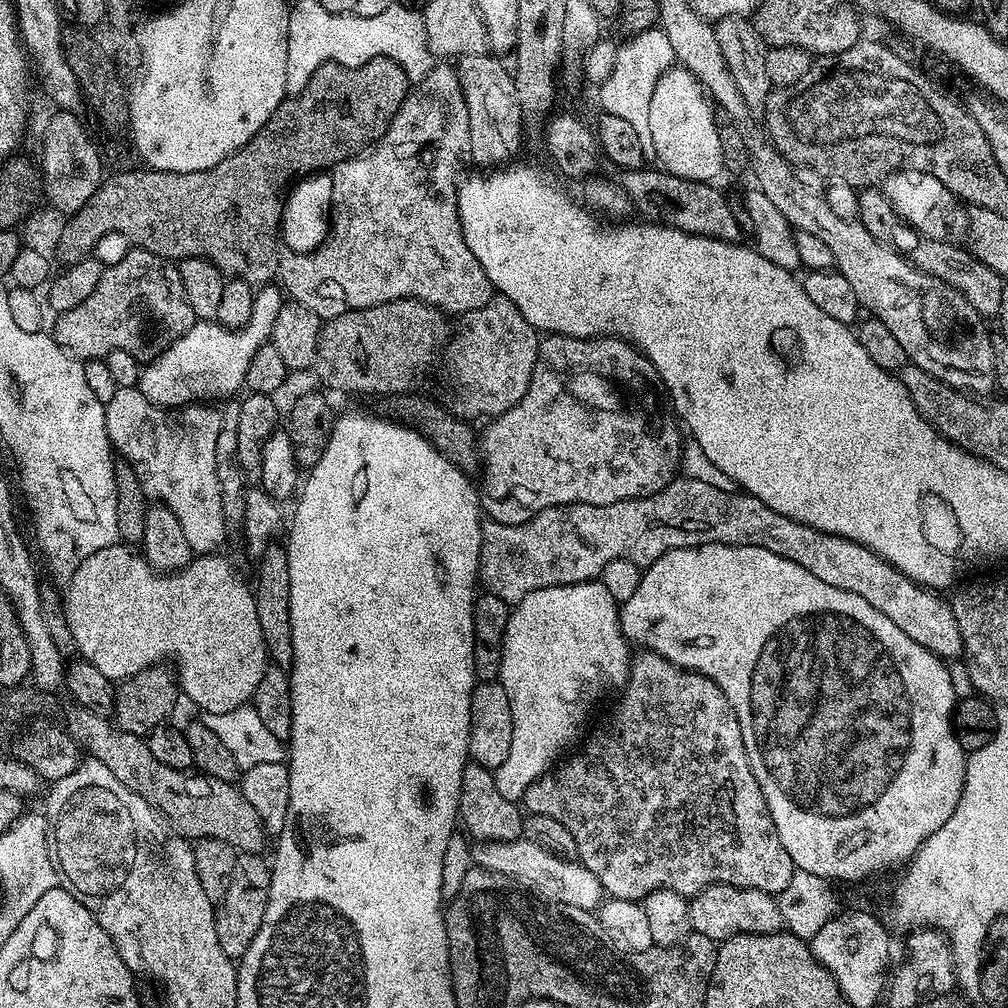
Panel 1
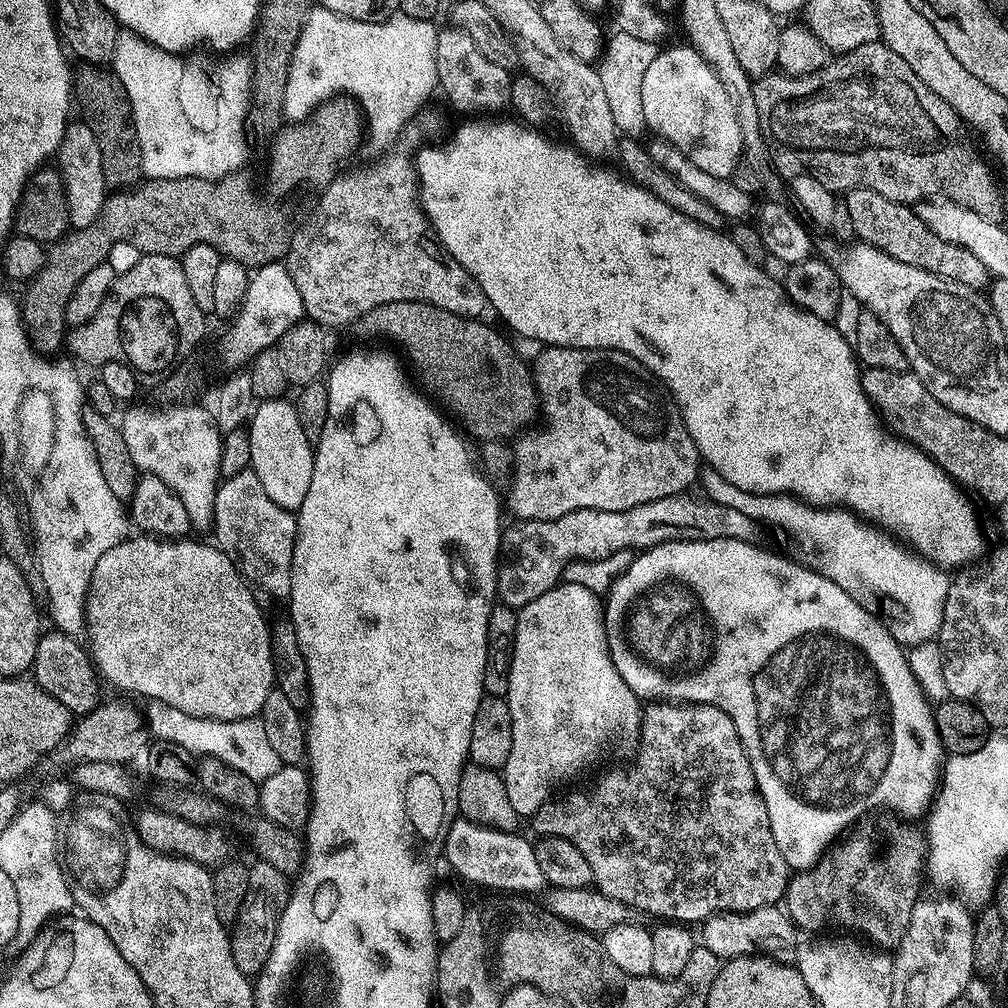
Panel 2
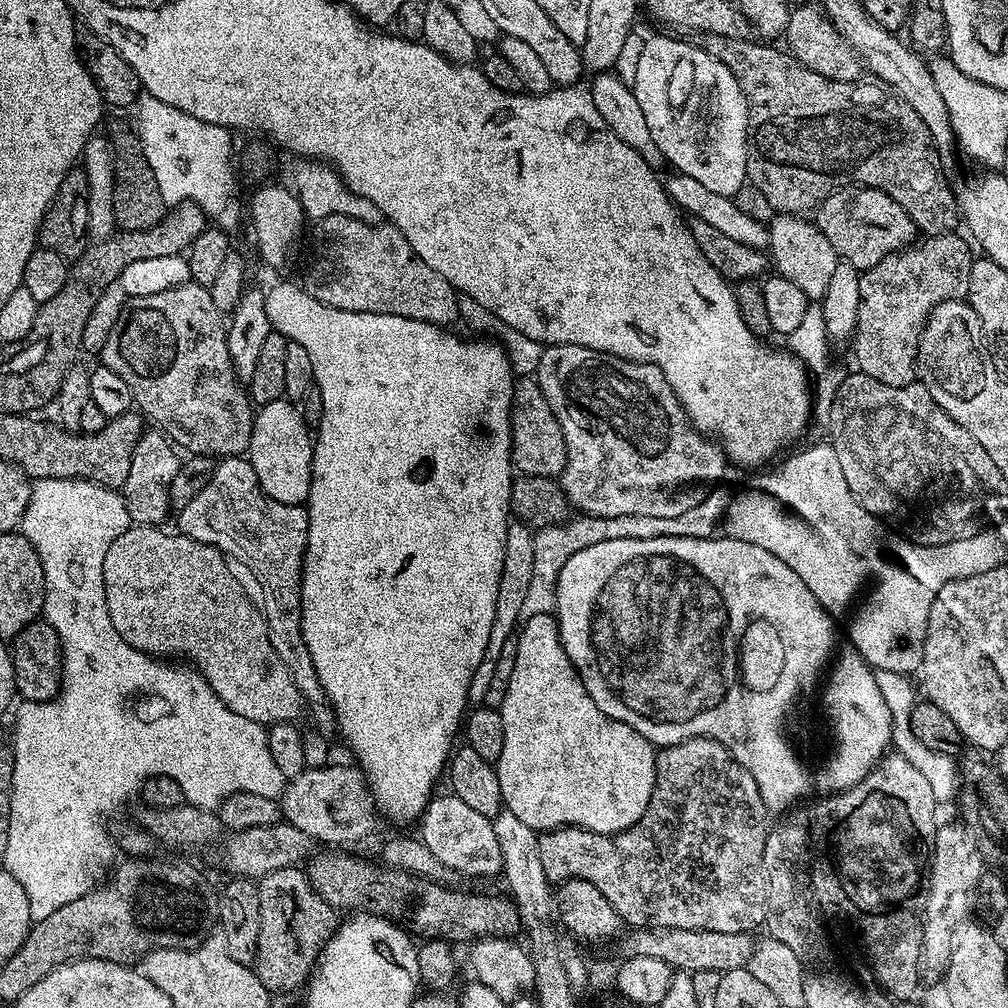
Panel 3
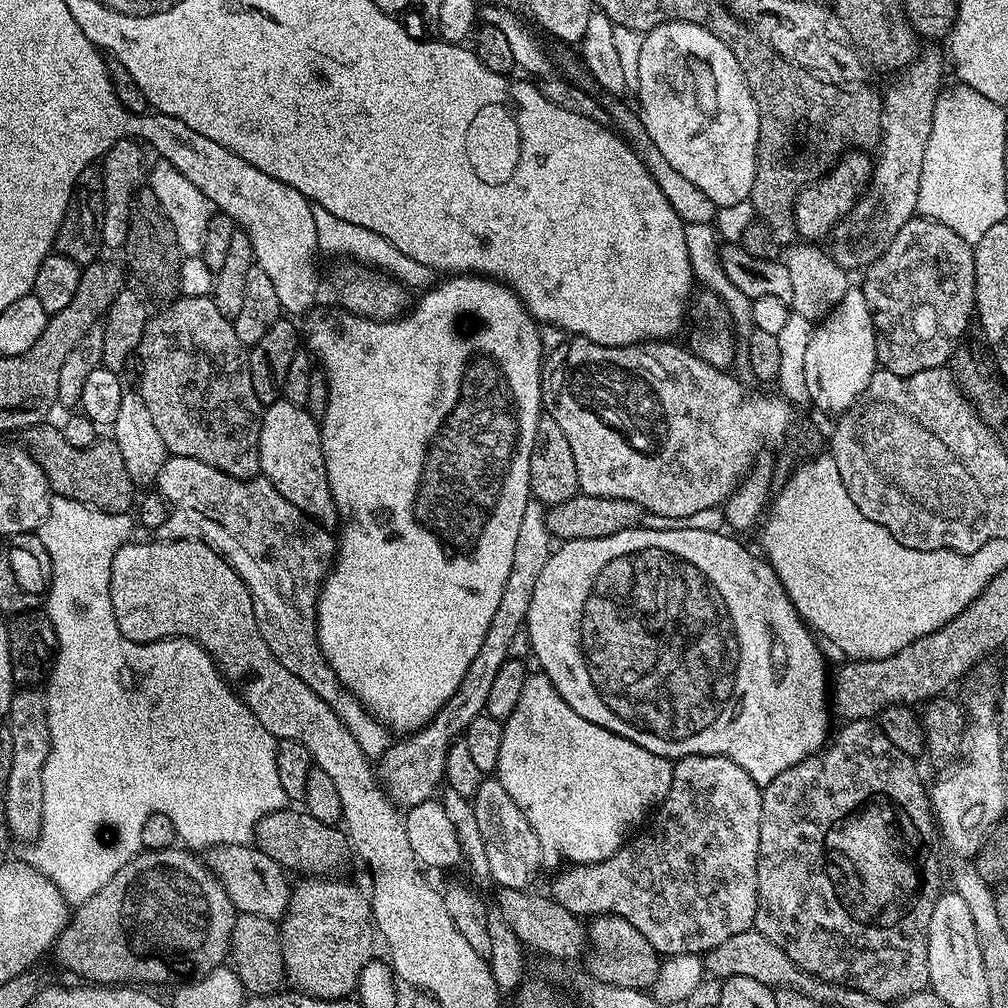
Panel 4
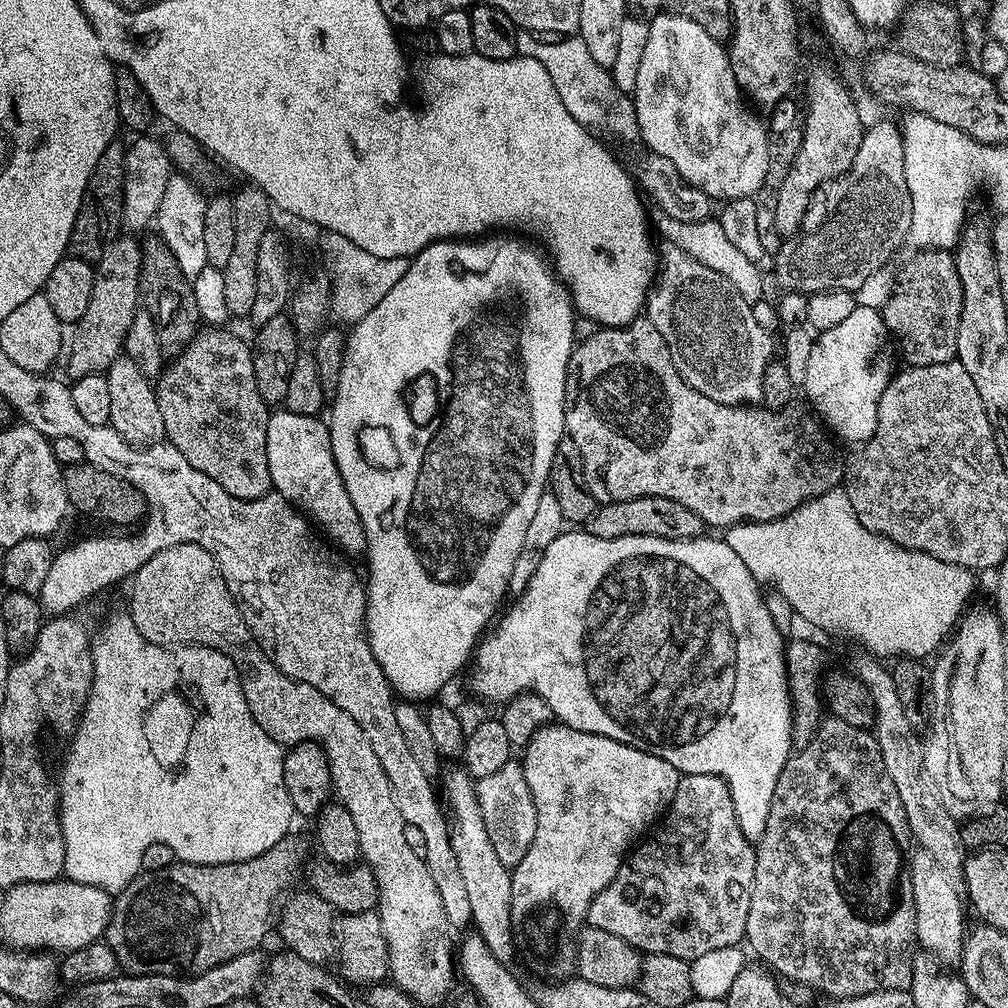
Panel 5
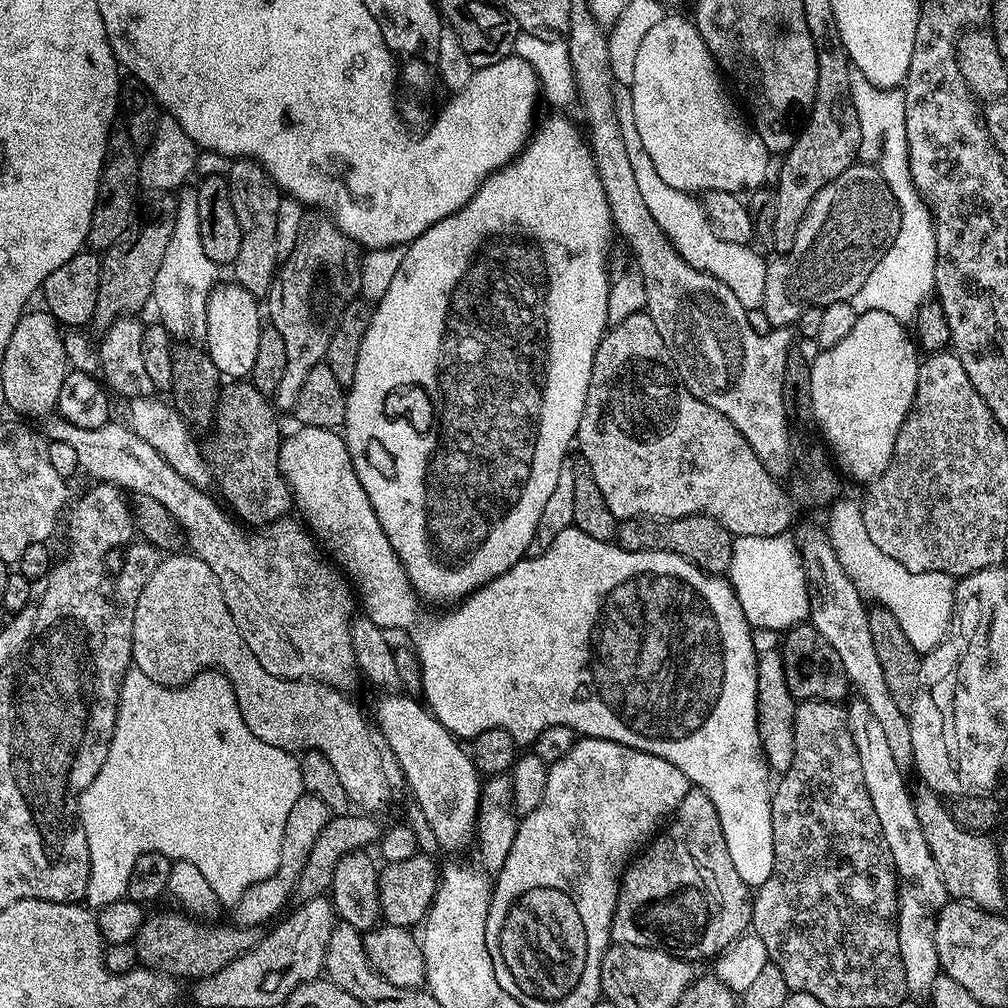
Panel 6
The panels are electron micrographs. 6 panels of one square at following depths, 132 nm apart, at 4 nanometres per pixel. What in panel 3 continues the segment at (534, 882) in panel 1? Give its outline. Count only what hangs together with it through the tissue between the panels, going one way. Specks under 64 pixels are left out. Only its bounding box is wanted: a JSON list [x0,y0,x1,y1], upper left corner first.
[419,794,503,877]

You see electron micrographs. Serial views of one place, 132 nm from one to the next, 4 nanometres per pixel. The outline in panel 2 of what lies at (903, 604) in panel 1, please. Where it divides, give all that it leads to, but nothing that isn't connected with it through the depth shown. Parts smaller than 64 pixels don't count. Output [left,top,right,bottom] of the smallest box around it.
[496,494,749,610]

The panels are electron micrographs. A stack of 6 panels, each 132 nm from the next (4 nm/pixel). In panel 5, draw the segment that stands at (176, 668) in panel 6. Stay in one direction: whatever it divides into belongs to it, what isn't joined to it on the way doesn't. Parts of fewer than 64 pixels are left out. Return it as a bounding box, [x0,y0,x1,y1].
[130,544,454,1006]

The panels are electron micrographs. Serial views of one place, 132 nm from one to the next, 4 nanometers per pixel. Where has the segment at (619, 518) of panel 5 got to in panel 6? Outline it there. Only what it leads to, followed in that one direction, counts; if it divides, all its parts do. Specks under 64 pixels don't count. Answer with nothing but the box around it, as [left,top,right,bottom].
[615,516,733,573]

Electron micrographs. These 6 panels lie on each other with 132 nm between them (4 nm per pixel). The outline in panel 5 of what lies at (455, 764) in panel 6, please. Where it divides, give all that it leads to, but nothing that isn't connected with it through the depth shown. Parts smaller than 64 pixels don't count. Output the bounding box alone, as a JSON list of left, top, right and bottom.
[440,766,512,961]

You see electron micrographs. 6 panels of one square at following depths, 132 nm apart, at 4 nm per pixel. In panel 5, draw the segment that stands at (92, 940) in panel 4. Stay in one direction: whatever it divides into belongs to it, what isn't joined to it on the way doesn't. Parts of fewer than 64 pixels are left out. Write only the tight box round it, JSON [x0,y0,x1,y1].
[103,836,309,976]

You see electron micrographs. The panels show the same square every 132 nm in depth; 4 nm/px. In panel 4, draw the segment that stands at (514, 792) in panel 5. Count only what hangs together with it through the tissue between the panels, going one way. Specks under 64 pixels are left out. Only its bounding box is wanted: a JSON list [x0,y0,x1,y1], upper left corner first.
[472,778,542,888]

